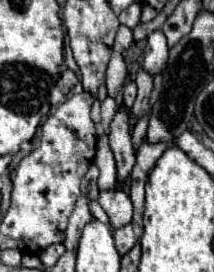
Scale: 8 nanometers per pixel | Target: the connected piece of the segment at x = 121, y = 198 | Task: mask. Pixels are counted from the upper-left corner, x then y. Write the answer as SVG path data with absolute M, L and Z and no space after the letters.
M122 189L102 191L98 195L98 203L104 207L112 229L120 229L132 221L132 201Z

